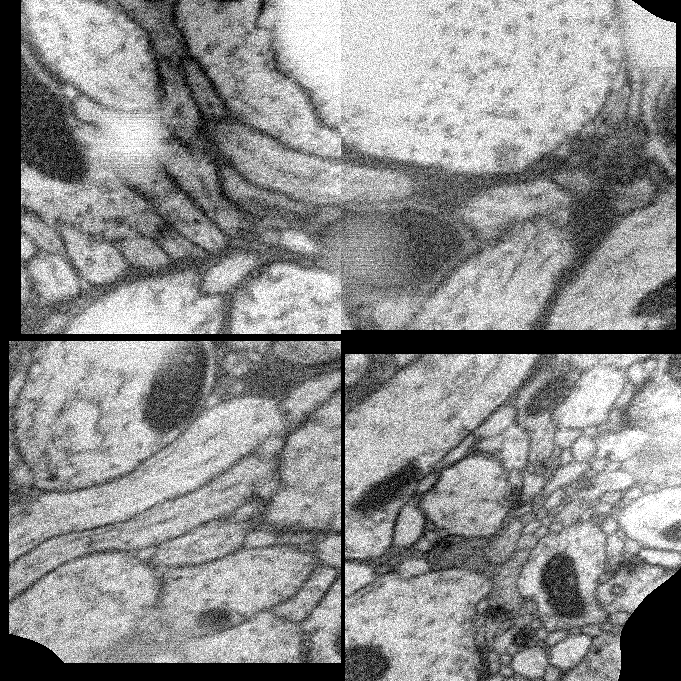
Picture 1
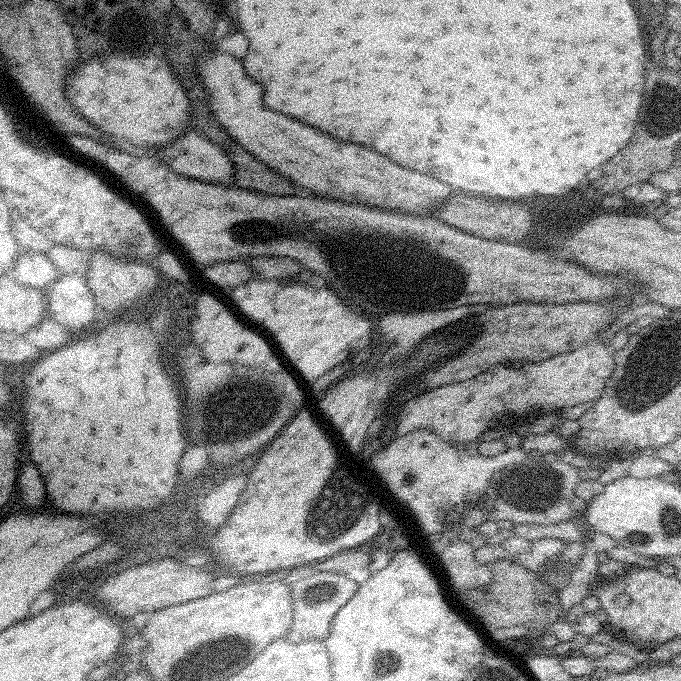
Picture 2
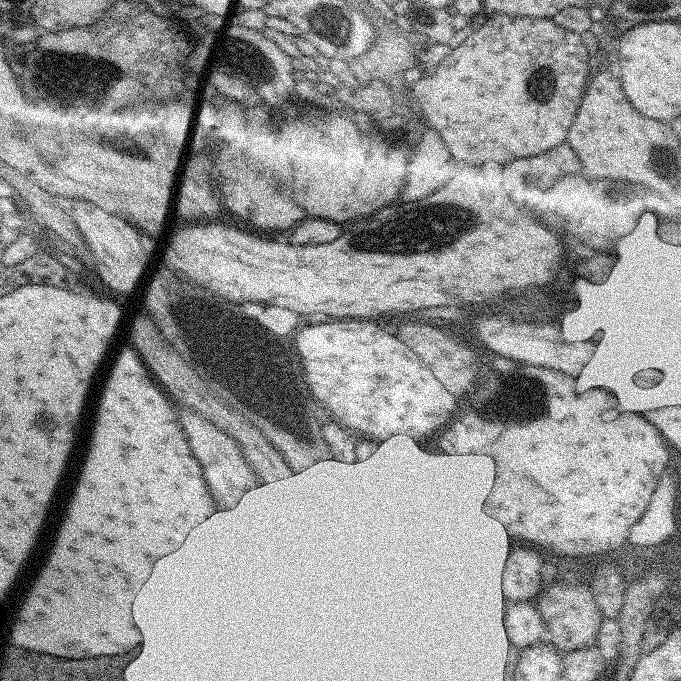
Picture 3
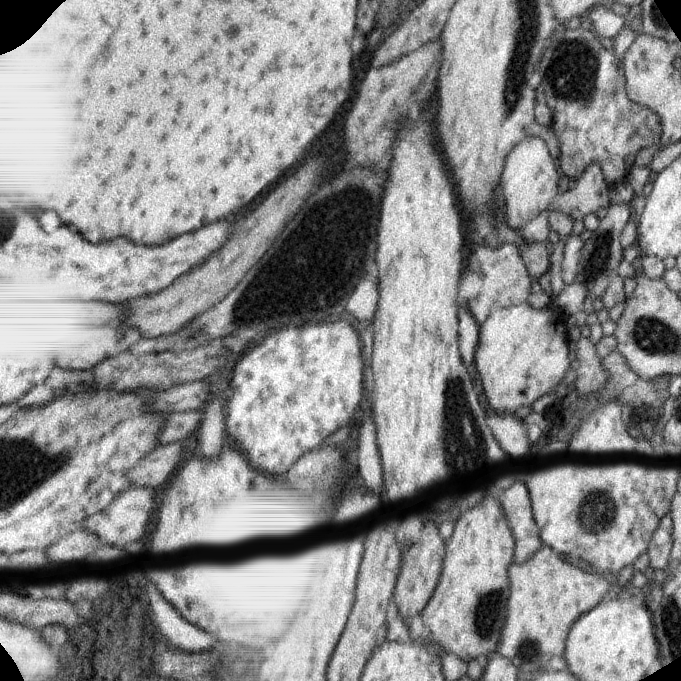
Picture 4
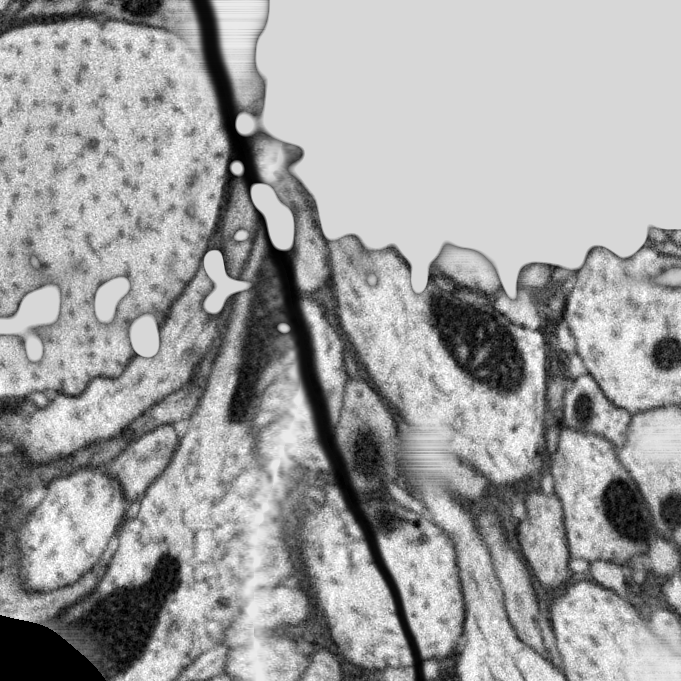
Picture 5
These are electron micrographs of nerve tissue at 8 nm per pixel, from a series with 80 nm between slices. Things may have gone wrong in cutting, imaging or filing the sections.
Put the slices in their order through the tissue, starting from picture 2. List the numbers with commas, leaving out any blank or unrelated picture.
2, 5, 3, 4, 1

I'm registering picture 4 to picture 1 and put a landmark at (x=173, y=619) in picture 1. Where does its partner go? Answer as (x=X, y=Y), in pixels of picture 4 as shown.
(x=467, y=641)

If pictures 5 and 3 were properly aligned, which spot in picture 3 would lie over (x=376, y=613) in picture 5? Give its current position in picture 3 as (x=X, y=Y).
(x=584, y=500)

